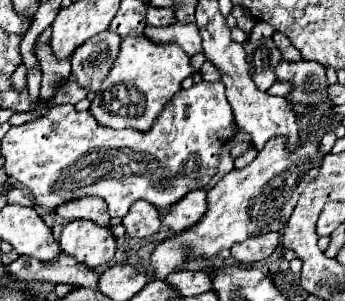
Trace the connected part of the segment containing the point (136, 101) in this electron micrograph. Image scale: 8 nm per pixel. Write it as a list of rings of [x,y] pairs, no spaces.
[[[125,37],[121,41],[119,57],[111,67],[107,81],[101,83],[101,91],[95,93],[89,111],[101,125],[147,131],[163,107],[181,91],[181,83],[189,75],[193,75],[193,65],[189,55],[185,55],[183,49],[177,49],[177,45],[153,45],[151,41],[145,41],[145,37]]]

